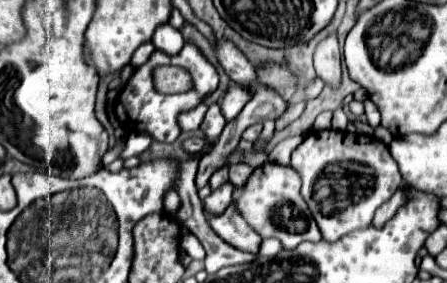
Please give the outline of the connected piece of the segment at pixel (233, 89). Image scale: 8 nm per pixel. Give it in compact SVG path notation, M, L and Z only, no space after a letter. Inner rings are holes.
M229 81L227 91L225 91L223 97L219 99L219 107L221 107L223 117L225 117L227 121L235 119L235 117L241 113L241 109L245 107L245 103L251 101L251 95L253 95L251 89L243 87L243 85L235 83L235 81Z

